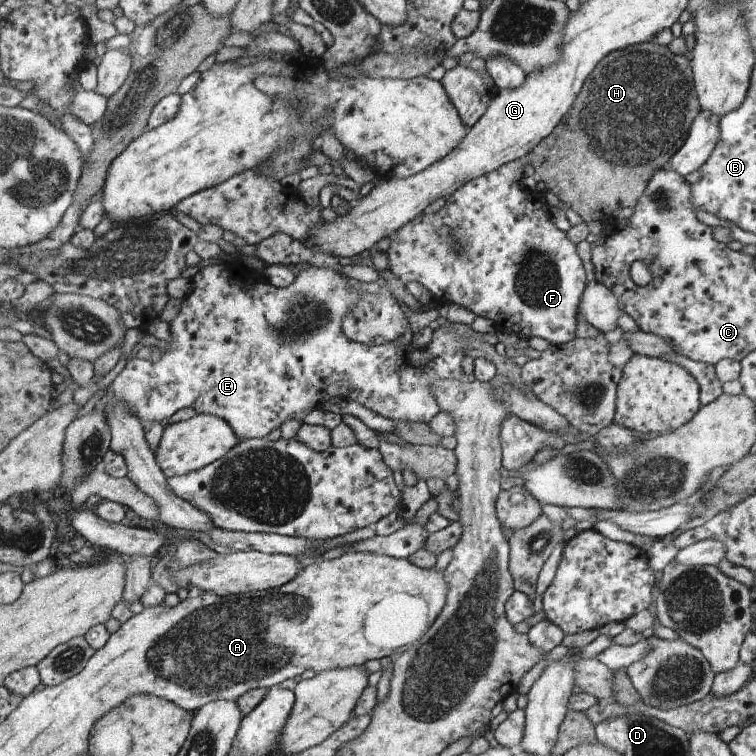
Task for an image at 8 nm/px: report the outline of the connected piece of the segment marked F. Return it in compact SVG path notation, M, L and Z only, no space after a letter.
M521 160L512 161L511 163L505 164L500 170L495 170L493 173L465 184L463 188L457 190L456 194L448 198L443 209L435 214L423 214L421 218L415 222L412 221L402 230L399 230L392 238L394 242L388 253L390 260L390 266L388 268L402 285L416 281L431 292L435 302L439 304L454 303L468 309L477 317L491 319L494 321L497 330L515 333L523 341L540 337L541 339L547 340L550 345L565 345L566 343L572 342L579 335L581 325L577 322L578 310L580 309L581 298L584 297L584 291L588 286L587 276L585 276L585 266L583 266L583 260L579 256L577 243L569 239L565 231L559 230L551 222L551 207L546 202L545 194L538 190L531 192L521 186L521 178L525 177L523 174L523 165Z

